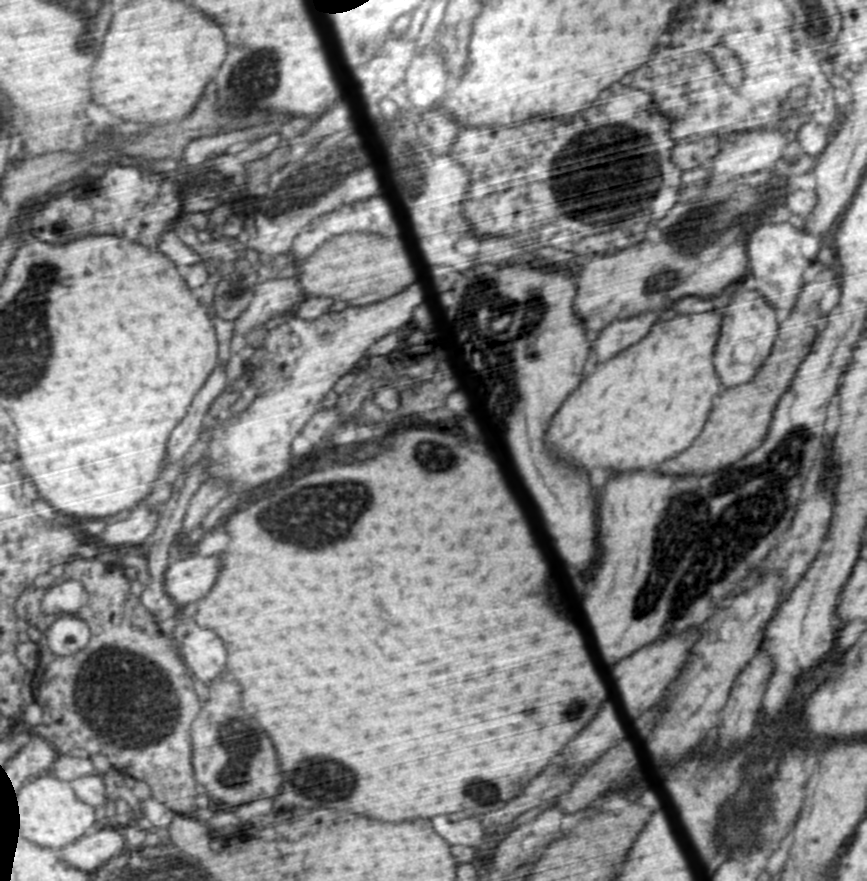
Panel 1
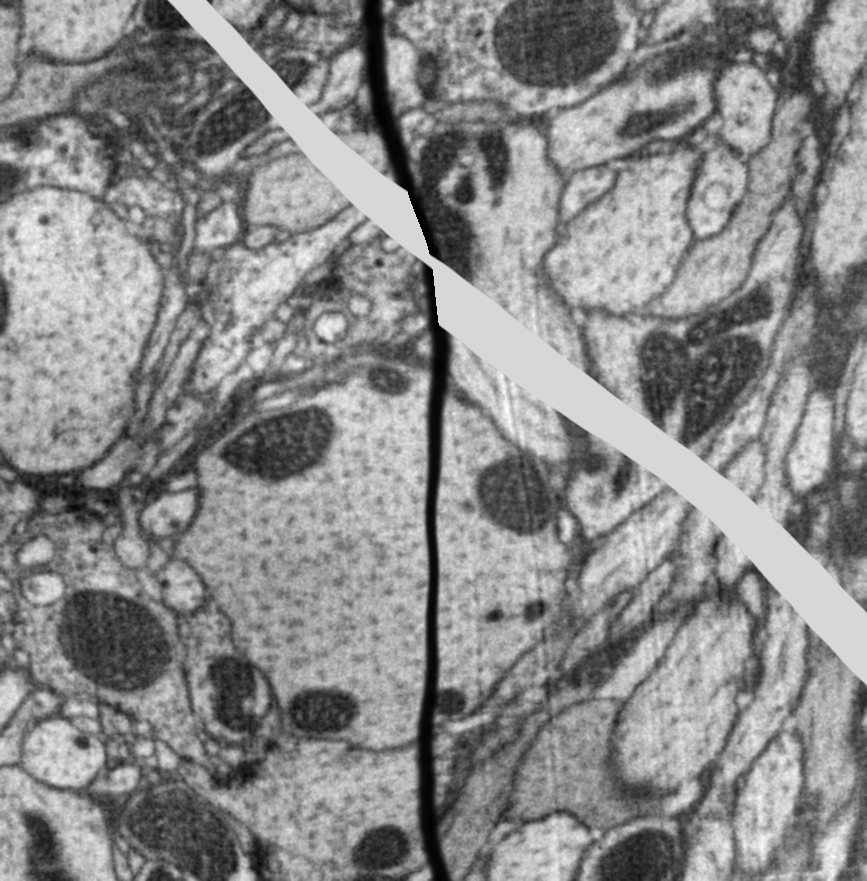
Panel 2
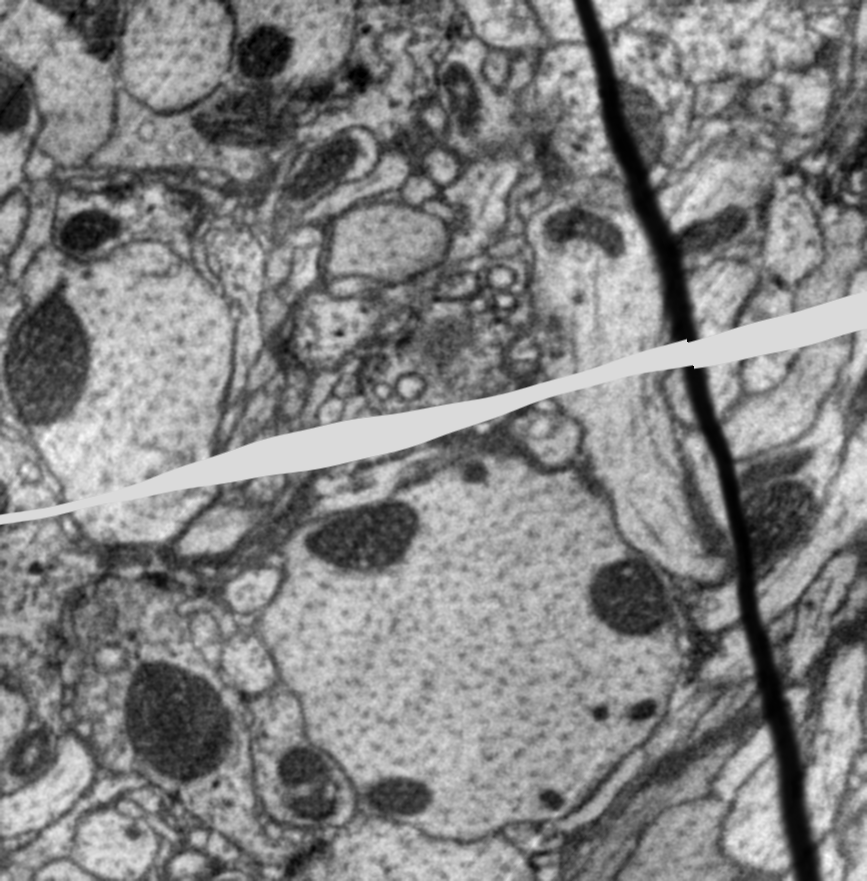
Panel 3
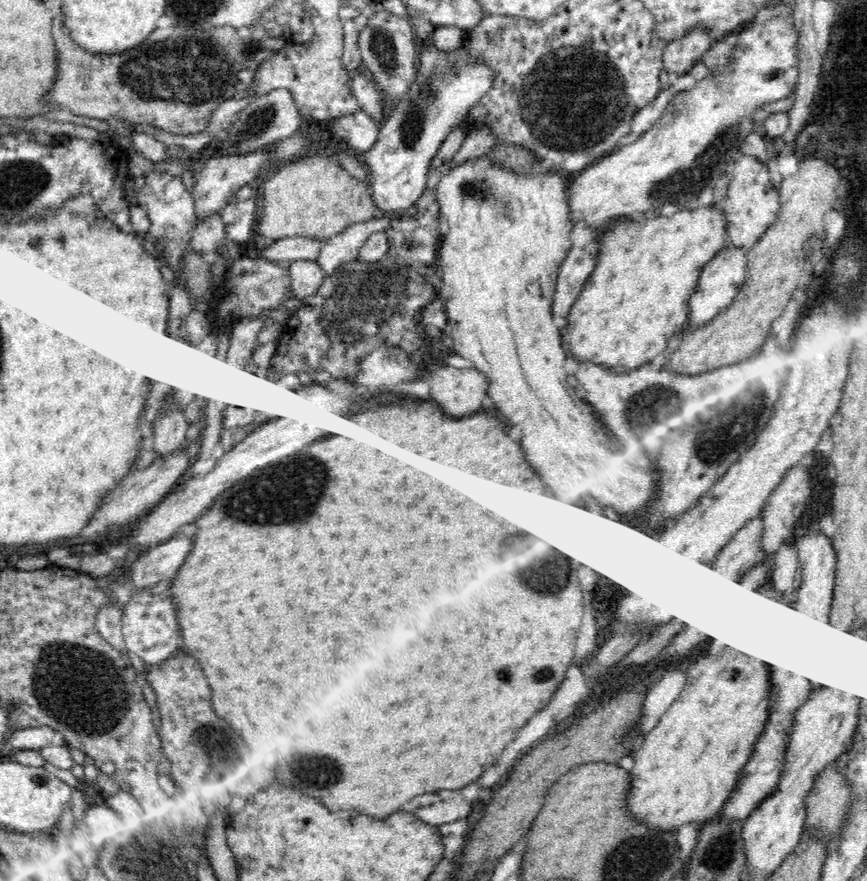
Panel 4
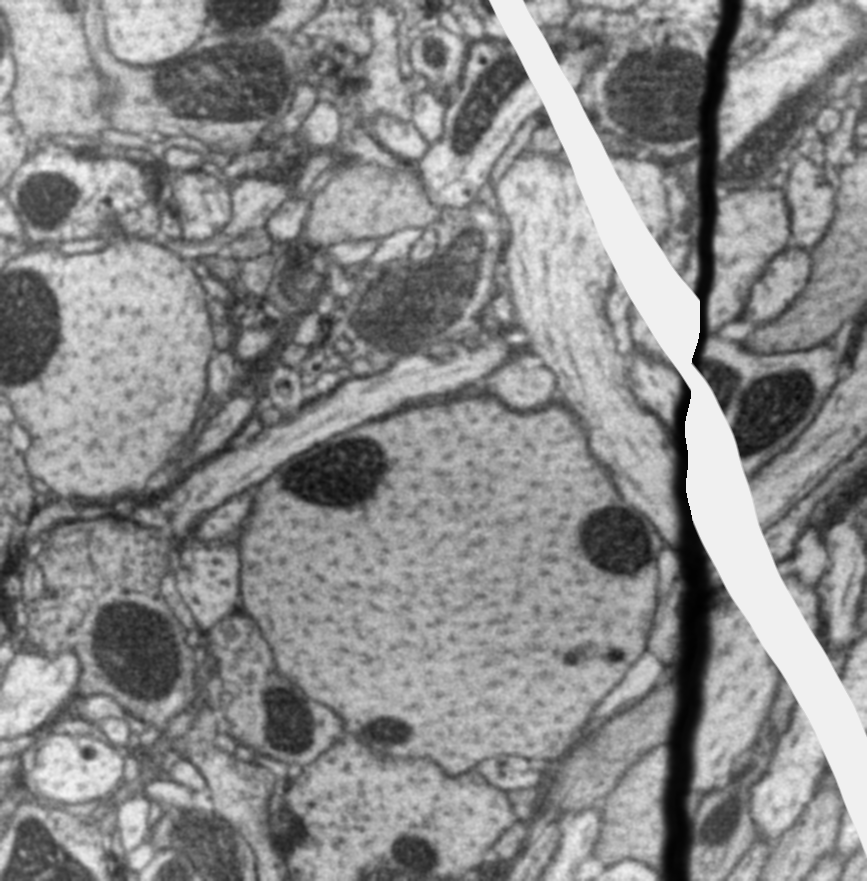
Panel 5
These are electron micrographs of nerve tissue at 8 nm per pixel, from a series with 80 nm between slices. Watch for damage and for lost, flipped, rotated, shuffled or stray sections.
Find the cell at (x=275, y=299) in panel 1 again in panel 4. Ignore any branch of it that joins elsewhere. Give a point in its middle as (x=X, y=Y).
(x=238, y=218)

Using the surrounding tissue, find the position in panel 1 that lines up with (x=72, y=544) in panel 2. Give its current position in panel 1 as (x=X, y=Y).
(x=105, y=592)

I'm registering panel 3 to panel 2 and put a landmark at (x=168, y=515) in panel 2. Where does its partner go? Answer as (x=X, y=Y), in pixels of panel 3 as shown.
(x=239, y=595)

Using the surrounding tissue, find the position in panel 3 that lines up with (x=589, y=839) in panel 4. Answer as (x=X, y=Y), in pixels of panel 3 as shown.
(x=696, y=873)

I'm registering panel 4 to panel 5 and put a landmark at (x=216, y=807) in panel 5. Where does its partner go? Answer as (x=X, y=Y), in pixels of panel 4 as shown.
(x=169, y=833)

